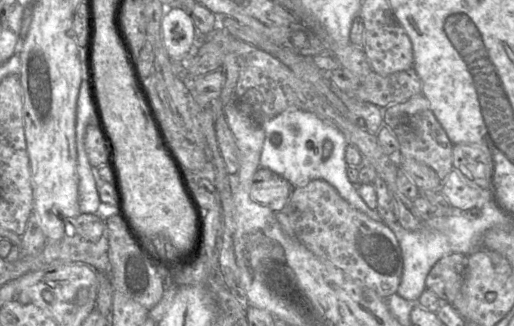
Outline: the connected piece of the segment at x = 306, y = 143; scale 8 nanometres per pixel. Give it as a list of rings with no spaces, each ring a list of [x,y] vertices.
[[[289,108],[261,125],[265,140],[260,155],[260,168],[269,169],[283,177],[294,189],[304,187],[313,180],[324,180],[353,208],[373,220],[382,221],[378,211],[367,206],[359,195],[357,186],[348,178],[345,152],[349,143],[339,129],[311,112],[296,108]]]

